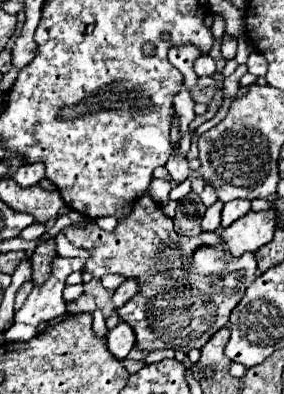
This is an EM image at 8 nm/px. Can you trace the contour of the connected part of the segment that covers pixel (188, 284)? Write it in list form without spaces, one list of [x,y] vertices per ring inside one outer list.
[[[147,195],[133,205],[133,211],[121,219],[113,231],[103,231],[97,223],[93,223],[87,227],[65,227],[63,233],[75,247],[91,253],[85,271],[93,273],[95,277],[119,273],[141,283],[141,291],[121,309],[117,309],[117,313],[125,323],[131,325],[137,335],[137,347],[145,351],[179,349],[187,355],[191,349],[201,349],[213,337],[213,333],[225,327],[231,311],[257,277],[257,261],[253,253],[245,253],[241,259],[227,255],[227,267],[219,275],[201,277],[201,273],[193,269],[193,253],[203,245],[217,247],[219,235],[177,235],[173,229],[173,219],[169,219]]]

